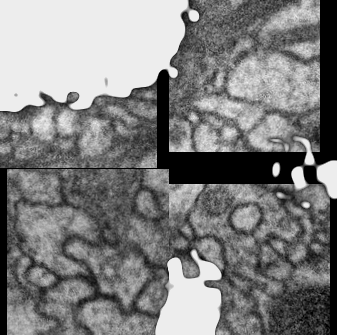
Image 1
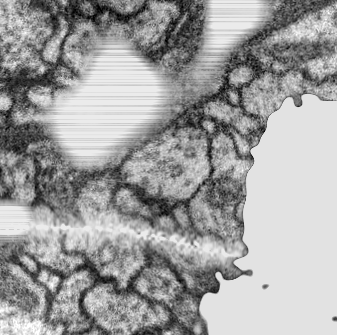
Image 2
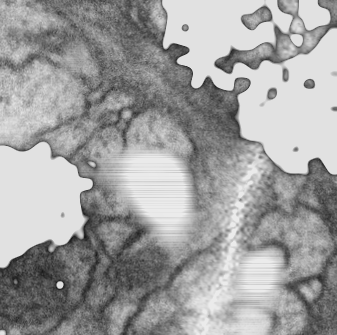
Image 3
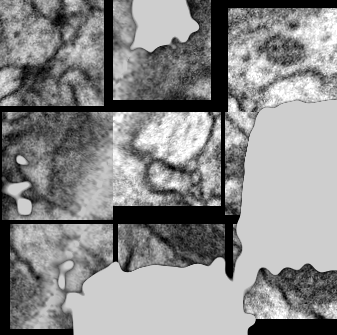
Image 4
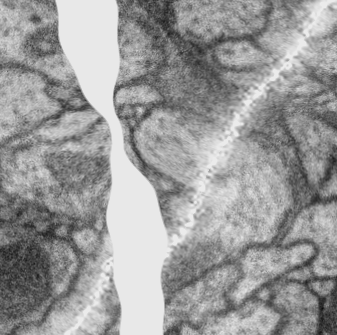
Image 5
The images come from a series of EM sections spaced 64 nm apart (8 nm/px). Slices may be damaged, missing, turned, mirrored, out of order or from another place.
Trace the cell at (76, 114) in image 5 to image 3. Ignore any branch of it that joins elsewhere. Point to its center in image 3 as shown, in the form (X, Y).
(56, 146)

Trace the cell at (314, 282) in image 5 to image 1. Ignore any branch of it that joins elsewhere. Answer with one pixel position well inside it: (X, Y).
(41, 278)

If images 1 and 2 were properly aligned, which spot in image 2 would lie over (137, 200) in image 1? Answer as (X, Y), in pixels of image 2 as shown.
(114, 196)

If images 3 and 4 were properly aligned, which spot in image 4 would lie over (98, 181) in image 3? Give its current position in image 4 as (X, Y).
(229, 171)

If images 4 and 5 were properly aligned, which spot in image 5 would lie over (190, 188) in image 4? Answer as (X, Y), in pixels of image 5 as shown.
(170, 212)

